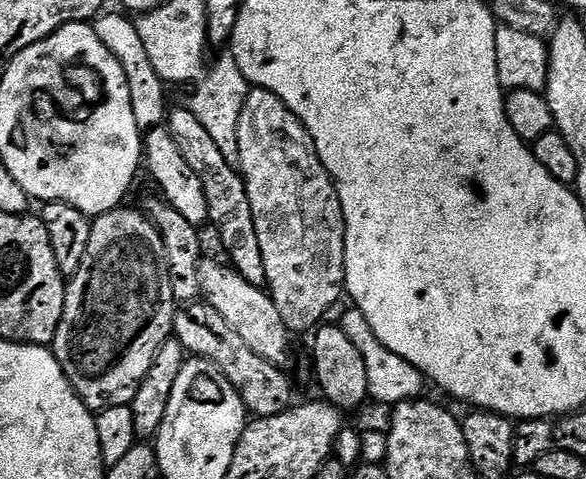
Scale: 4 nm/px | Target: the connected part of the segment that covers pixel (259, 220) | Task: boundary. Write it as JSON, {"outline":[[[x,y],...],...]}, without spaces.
{"outline":[[[248,89],[247,99],[239,113],[237,148],[237,169],[243,175],[243,183],[249,192],[257,241],[261,244],[261,257],[265,259],[266,289],[273,304],[277,304],[277,312],[281,312],[281,320],[285,320],[288,331],[314,331],[322,323],[322,316],[329,305],[345,294],[345,220],[335,181],[321,164],[315,142],[299,117],[268,90]]]}

